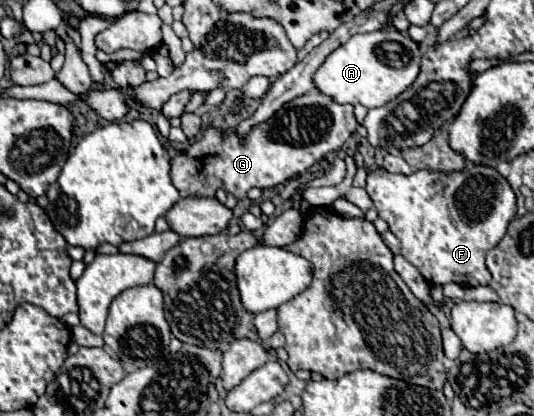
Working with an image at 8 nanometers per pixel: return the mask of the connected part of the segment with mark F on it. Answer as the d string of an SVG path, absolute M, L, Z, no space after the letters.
M472 165L458 173L420 169L410 175L374 169L368 173L366 191L374 201L378 217L382 217L390 225L390 231L400 239L402 257L412 263L430 285L458 283L466 287L478 287L490 283L490 271L484 263L484 257L494 245L498 245L498 241L506 235L508 223L516 217L516 193L496 169Z

